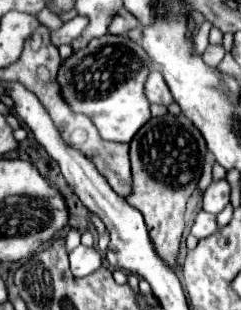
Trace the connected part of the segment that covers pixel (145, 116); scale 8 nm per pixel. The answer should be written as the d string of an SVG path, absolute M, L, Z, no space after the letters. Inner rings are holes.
M107 33L99 39L91 39L87 47L65 59L61 63L57 83L61 97L71 111L87 115L105 141L129 143L151 117L149 101L143 93L143 85L151 67L151 59L127 35Z

